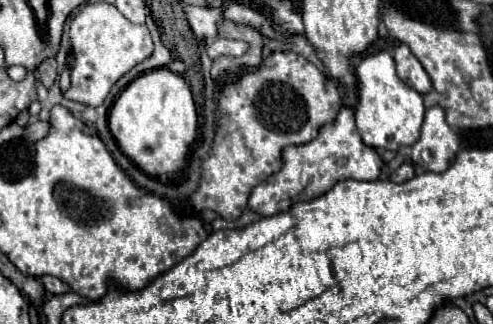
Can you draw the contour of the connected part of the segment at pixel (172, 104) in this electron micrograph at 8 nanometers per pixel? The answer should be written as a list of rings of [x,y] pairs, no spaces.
[[[165,67],[139,75],[115,99],[107,121],[119,149],[143,173],[161,181],[183,181],[187,157],[197,137],[197,111],[183,77]]]

